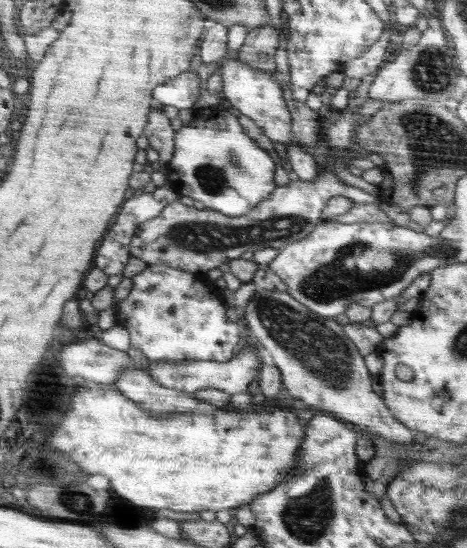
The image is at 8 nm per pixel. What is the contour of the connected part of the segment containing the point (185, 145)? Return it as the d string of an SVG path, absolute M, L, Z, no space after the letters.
M213 105L207 107L207 110L201 110L197 116L194 114L189 123L175 136L174 158L170 160L166 169L167 184L179 196L189 196L204 204L207 209L235 217L249 214L263 200L271 198L271 194L275 192L275 164L269 158L269 154L265 150L259 150L259 146L255 146L255 142L241 130L237 116L229 113L227 108Z

